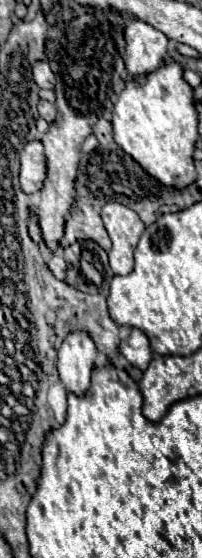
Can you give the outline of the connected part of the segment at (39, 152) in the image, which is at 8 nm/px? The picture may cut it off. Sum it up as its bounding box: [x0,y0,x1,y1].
[19,140,47,194]

